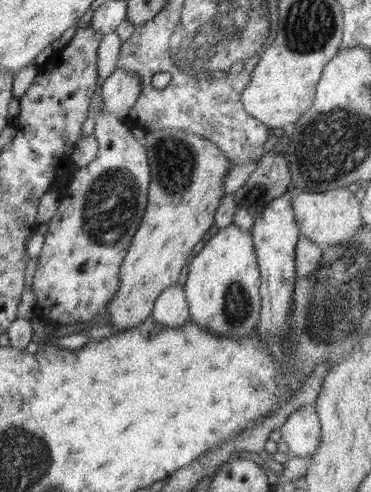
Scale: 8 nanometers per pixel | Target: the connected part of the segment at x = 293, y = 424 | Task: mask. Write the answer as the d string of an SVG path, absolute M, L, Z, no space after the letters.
M314 405L302 406L291 413L280 428L282 440L287 443L291 456L312 458L321 440L320 420Z

